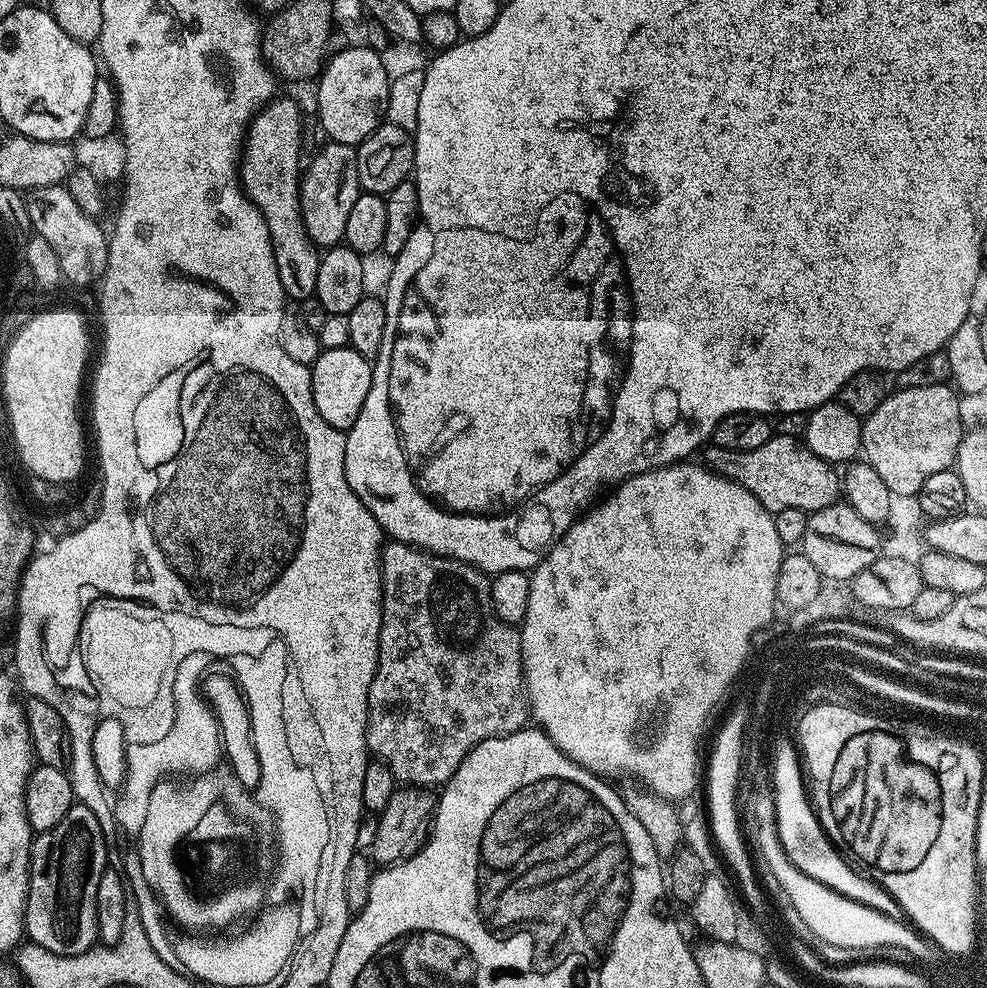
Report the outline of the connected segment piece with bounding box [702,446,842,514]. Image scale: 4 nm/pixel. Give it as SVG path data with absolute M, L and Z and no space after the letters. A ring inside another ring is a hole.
M708 446L703 449L703 467L709 472L716 472L719 476L730 480L730 474L736 474L746 482L746 490L762 502L767 512L777 513L782 510L802 510L809 514L822 510L826 506L837 503L842 492L842 480L837 469L831 464L818 470L774 470L774 466L754 466L754 460L738 458L738 450L726 450L715 446Z

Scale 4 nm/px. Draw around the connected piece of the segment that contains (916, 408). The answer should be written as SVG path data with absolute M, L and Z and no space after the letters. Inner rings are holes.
M943 382L917 388L905 386L893 396L892 393L885 395L882 406L878 406L874 414L863 417L860 429L863 459L878 470L893 497L915 497L926 478L955 465L960 439L966 431L960 412L962 416L961 397Z

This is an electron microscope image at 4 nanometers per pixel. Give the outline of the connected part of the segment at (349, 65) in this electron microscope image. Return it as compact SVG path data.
M344 46L341 52L333 51L318 77L316 112L320 115L320 128L331 143L358 146L382 123L390 79L380 61L380 52L370 47Z

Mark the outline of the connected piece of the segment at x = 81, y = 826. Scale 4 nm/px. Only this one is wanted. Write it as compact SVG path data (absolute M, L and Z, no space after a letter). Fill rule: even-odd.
M73 803L72 809L66 814L66 818L62 818L62 822L58 822L58 826L54 826L50 830L39 833L32 842L32 856L28 860L28 897L24 903L24 930L29 940L37 948L45 948L59 956L77 956L82 954L87 948L93 947L97 943L96 938L96 895L98 894L98 881L102 879L105 868L109 867L108 850L110 845L104 841L102 834L102 826L98 822L98 818L94 818L94 814L90 814L90 810L86 810L86 806L80 803Z

